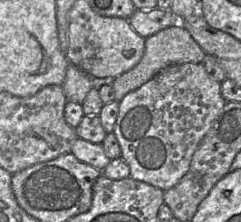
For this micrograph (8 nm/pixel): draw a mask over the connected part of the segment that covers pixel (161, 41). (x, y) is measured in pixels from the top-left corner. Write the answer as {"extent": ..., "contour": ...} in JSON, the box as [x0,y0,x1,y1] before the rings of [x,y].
{"extent":[112,22,206,102],"contour":[[[179,22],[145,39],[145,50],[139,63],[132,69],[115,77],[112,84],[114,100],[120,102],[126,94],[134,91],[152,79],[163,69],[185,63],[202,63],[206,54],[192,38],[189,31]]]}

